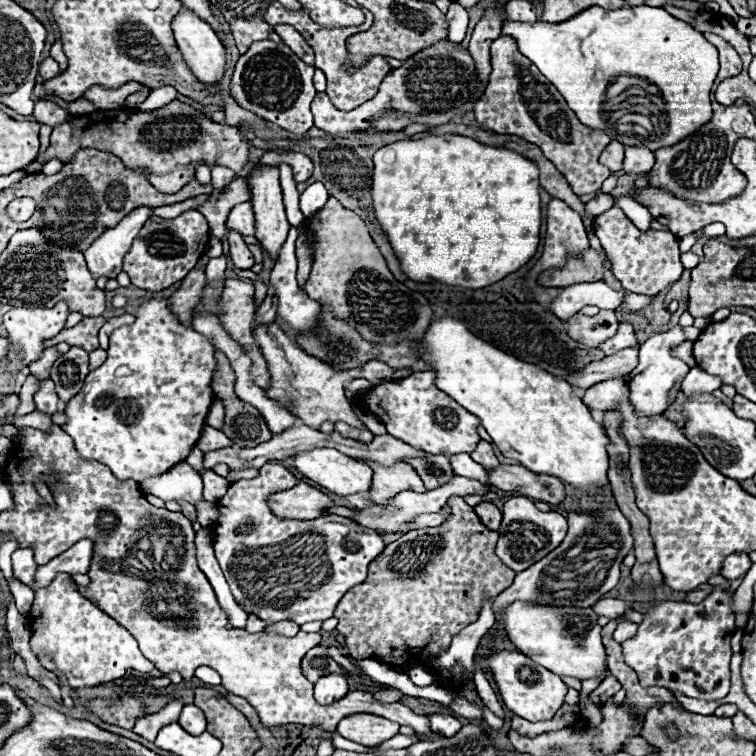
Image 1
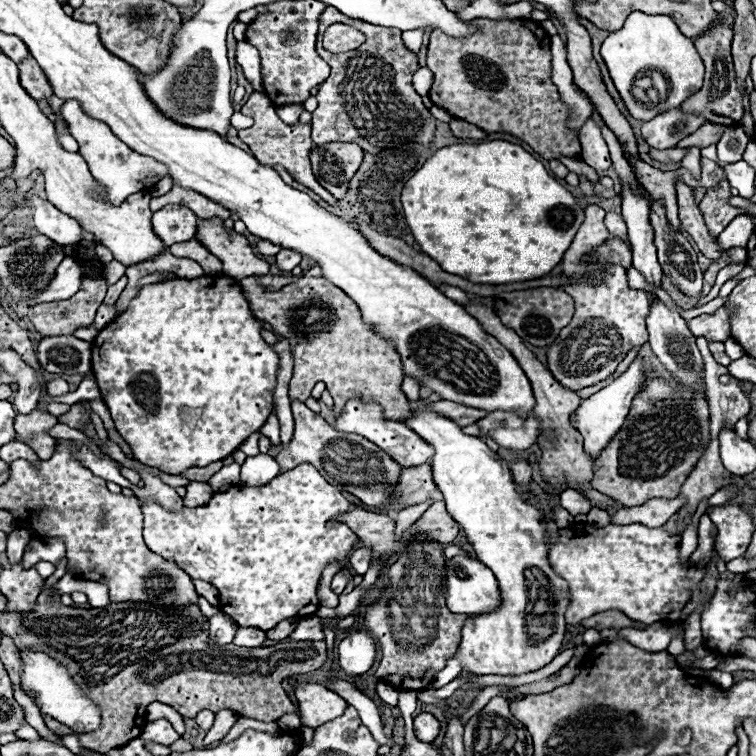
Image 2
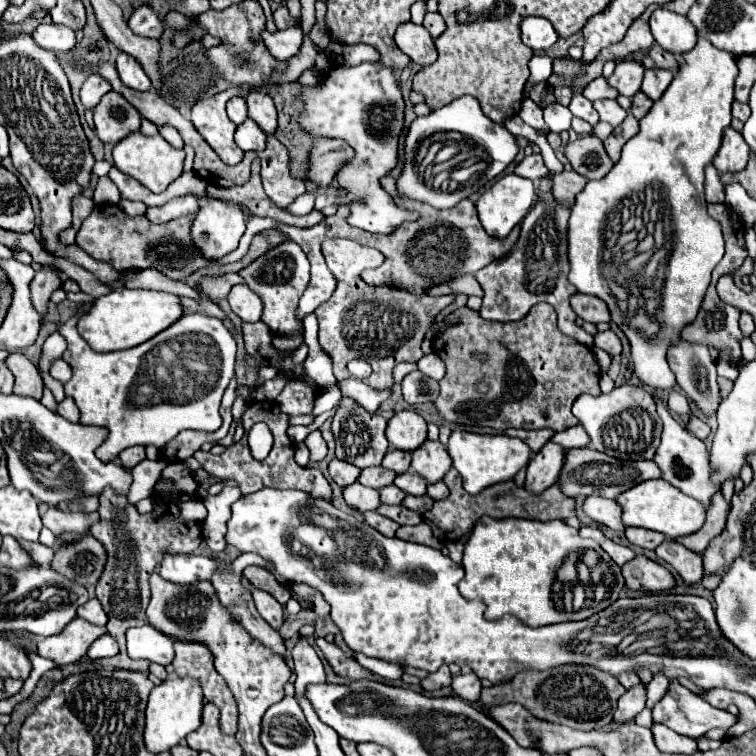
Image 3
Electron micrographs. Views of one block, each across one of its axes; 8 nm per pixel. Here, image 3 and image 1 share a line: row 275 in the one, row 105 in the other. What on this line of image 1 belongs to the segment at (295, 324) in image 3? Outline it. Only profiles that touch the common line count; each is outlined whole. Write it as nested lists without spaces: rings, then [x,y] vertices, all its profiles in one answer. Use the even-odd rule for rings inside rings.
[[[262,40],[254,42],[248,52],[238,58],[230,94],[242,108],[258,114],[260,118],[270,120],[294,134],[306,134],[314,126],[310,112],[310,102],[316,94],[316,88],[312,86],[312,74],[314,66],[302,62],[288,46]]]

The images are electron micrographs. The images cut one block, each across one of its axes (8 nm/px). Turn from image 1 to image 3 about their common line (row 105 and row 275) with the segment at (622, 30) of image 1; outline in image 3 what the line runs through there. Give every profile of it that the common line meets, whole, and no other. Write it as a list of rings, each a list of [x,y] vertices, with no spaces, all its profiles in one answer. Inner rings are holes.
[[[698,38],[698,44],[690,52],[686,52],[682,56],[680,70],[674,76],[668,90],[664,92],[664,96],[660,100],[656,100],[654,106],[650,108],[650,112],[640,120],[640,132],[636,136],[632,136],[626,142],[626,146],[622,148],[622,156],[620,156],[618,164],[614,164],[614,168],[602,180],[588,182],[584,186],[584,190],[578,192],[576,202],[572,206],[570,220],[568,220],[568,256],[570,256],[570,276],[568,278],[570,278],[570,284],[578,292],[598,296],[600,300],[604,300],[608,304],[612,320],[620,326],[620,330],[626,334],[626,338],[630,342],[630,356],[632,356],[630,360],[632,360],[632,366],[634,366],[634,376],[642,384],[650,386],[652,390],[672,390],[676,386],[674,372],[670,370],[668,360],[666,360],[666,352],[670,350],[670,346],[678,344],[682,328],[686,328],[686,324],[692,324],[694,316],[698,316],[702,296],[706,294],[706,288],[710,284],[710,274],[712,274],[714,266],[724,256],[724,240],[722,240],[720,224],[714,218],[710,218],[708,212],[706,212],[704,168],[718,154],[722,132],[732,122],[730,108],[732,108],[732,102],[734,102],[736,76],[738,76],[738,66],[734,62],[734,54],[730,54],[726,50],[718,50],[708,40]],[[646,184],[662,184],[662,188],[668,188],[668,194],[664,194],[656,186],[648,186],[644,192],[638,192],[638,188],[644,188]],[[626,216],[652,216],[652,226],[662,228],[662,234],[658,234],[656,240],[658,242],[662,242],[662,240],[672,242],[673,250],[667,262],[668,274],[666,274],[664,280],[661,307],[653,316],[660,323],[660,330],[652,338],[646,337],[645,333],[634,330],[627,324],[626,317],[617,306],[616,298],[610,293],[609,285],[601,272],[604,242],[602,236],[606,232],[605,225],[608,228],[612,218],[624,222]]]

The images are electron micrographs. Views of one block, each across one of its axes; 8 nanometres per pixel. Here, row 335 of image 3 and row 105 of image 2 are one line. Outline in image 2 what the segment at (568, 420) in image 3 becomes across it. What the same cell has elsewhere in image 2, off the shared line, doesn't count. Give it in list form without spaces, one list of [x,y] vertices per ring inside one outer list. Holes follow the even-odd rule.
[[[500,20],[486,22],[482,36],[452,38],[444,32],[432,32],[432,74],[434,84],[430,98],[434,104],[446,108],[456,118],[462,118],[486,132],[508,132],[524,142],[528,142],[546,160],[558,156],[570,156],[580,160],[580,146],[574,132],[566,128],[568,112],[560,102],[558,90],[550,80],[550,36],[538,22],[532,20]]]

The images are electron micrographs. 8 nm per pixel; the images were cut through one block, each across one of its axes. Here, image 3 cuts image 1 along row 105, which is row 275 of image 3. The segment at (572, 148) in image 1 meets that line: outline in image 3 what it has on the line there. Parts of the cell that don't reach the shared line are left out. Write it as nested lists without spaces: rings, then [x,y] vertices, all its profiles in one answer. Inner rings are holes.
[[[546,178],[540,180],[538,196],[546,196],[546,200],[538,200],[530,214],[526,214],[522,222],[522,232],[514,248],[490,266],[482,268],[476,274],[476,280],[484,288],[484,304],[480,308],[480,316],[486,320],[520,320],[528,314],[528,310],[536,302],[548,302],[556,308],[558,314],[558,328],[562,334],[578,340],[584,346],[592,346],[592,336],[574,324],[576,314],[572,312],[568,298],[576,292],[574,286],[568,282],[568,264],[566,264],[566,228],[570,210],[562,208],[550,198],[550,182]]]

